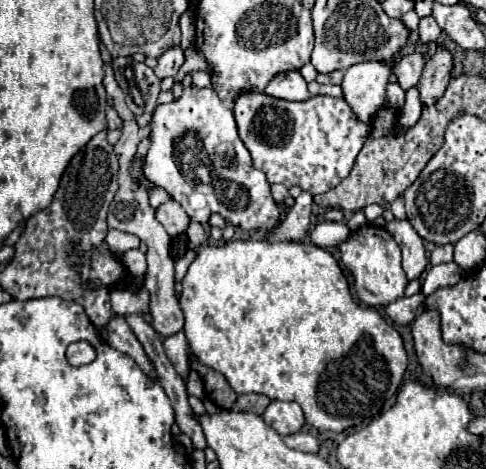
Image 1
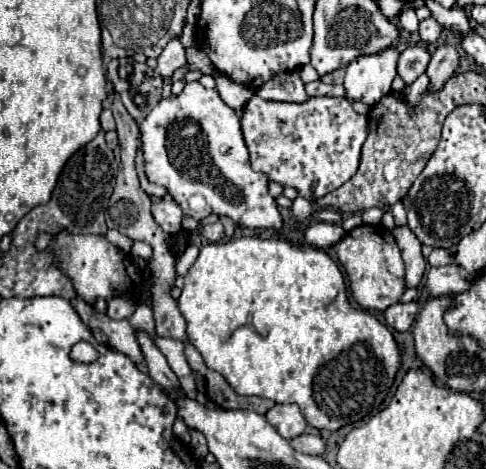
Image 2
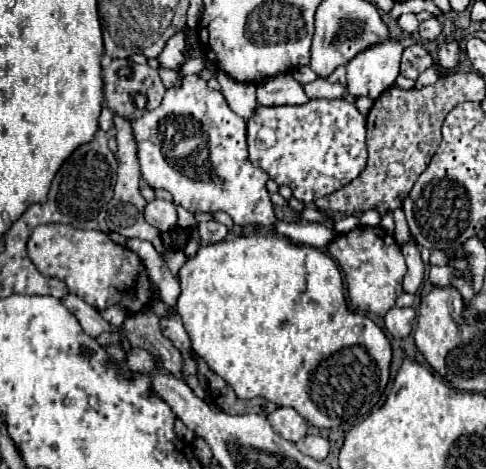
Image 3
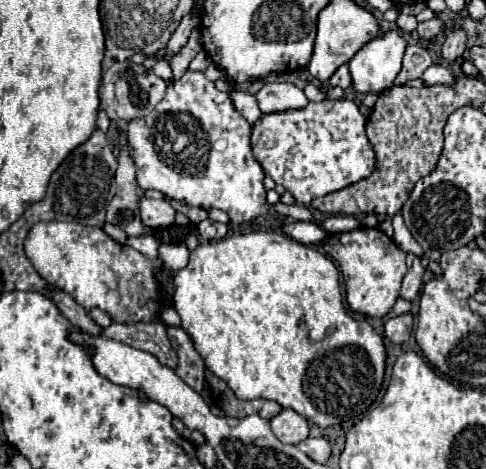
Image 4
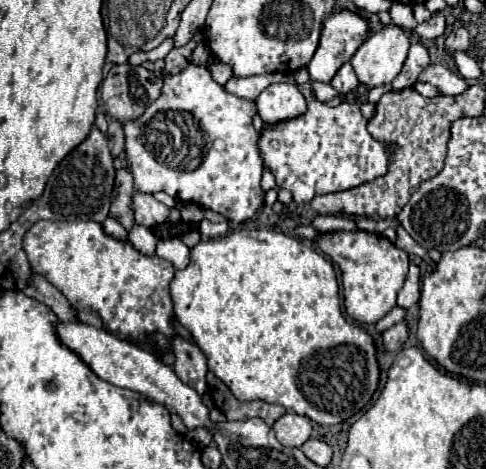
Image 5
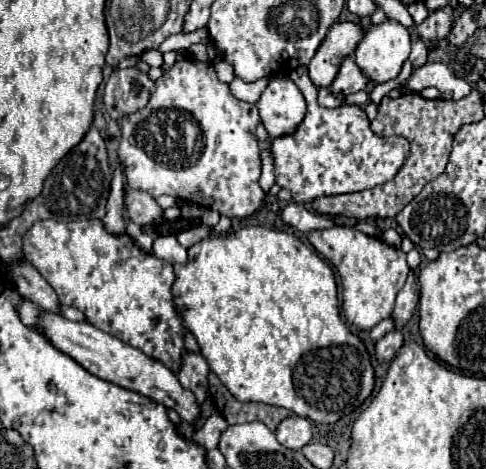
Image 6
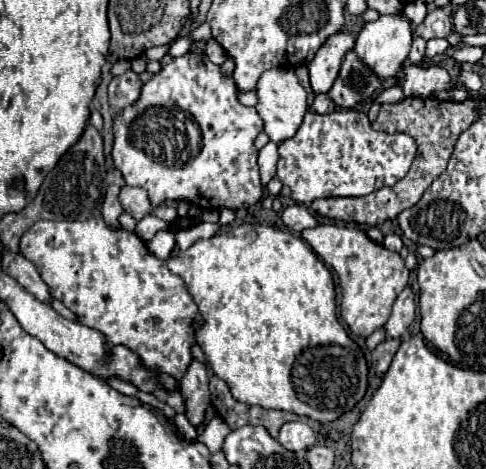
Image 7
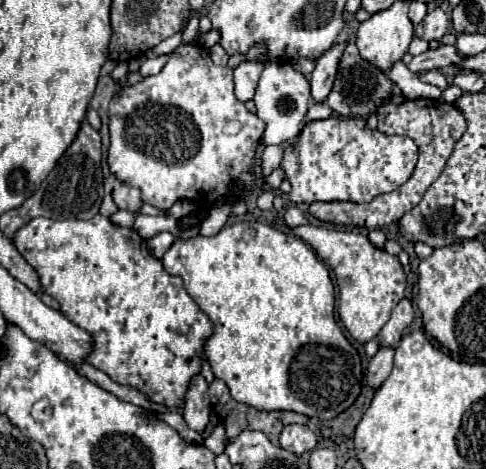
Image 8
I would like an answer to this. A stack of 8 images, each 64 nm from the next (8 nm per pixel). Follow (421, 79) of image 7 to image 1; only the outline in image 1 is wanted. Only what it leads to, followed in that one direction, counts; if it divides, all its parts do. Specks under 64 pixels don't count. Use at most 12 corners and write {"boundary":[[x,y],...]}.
{"boundary":[[414,86],[406,92],[400,114],[400,132],[408,130],[422,112],[420,94]]}

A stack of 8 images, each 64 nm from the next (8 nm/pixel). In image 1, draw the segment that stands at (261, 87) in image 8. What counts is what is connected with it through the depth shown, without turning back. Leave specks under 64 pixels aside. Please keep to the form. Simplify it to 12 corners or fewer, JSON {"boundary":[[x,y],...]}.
{"boundary":[[298,70],[278,74],[264,90],[282,100],[308,100]]}

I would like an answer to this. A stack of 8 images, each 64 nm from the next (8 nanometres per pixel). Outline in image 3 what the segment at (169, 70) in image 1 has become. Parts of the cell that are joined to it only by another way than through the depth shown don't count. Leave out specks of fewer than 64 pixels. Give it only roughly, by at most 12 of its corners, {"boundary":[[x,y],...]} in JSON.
{"boundary":[[184,30],[168,40],[158,62],[162,68],[180,70],[188,60]]}

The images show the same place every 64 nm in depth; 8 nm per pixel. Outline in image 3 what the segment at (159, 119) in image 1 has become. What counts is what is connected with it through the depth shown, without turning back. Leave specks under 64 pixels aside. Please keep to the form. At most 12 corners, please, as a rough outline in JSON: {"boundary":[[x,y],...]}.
{"boundary":[[198,76],[132,122],[144,184],[192,214],[324,248],[278,221],[246,120]]}

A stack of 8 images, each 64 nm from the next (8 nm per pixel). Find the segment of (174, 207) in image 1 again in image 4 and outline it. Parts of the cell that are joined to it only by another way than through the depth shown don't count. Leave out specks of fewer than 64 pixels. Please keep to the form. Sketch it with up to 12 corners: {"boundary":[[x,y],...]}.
{"boundary":[[140,198],[140,218],[150,228],[174,224],[166,200]]}

